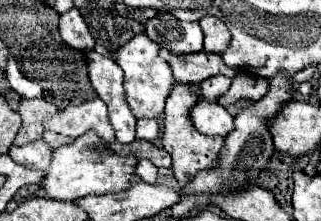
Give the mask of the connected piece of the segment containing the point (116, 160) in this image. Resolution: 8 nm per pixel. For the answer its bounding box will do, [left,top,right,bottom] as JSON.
[41,131,137,201]

